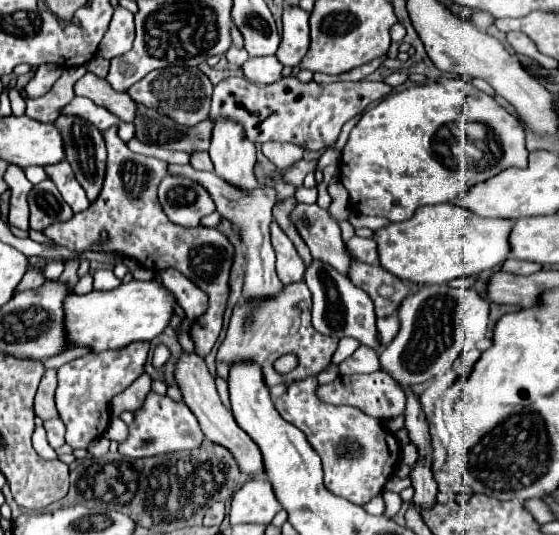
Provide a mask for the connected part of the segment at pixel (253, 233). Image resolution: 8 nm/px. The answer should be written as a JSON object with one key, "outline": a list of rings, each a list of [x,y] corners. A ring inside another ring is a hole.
{"outline":[[[170,165],[168,173],[180,173],[184,177],[192,177],[194,181],[200,181],[200,185],[204,185],[208,189],[208,193],[212,193],[212,199],[216,201],[218,211],[232,221],[240,235],[242,241],[246,245],[246,277],[244,277],[244,293],[242,299],[262,299],[262,297],[272,297],[282,289],[282,283],[276,275],[276,255],[274,255],[274,247],[270,243],[270,223],[272,223],[272,207],[276,205],[278,197],[276,197],[276,189],[274,187],[266,187],[266,185],[258,185],[256,189],[240,189],[236,185],[230,185],[228,181],[224,181],[222,177],[218,177],[214,171],[210,173],[200,173],[196,169],[192,169],[190,165]]]}

